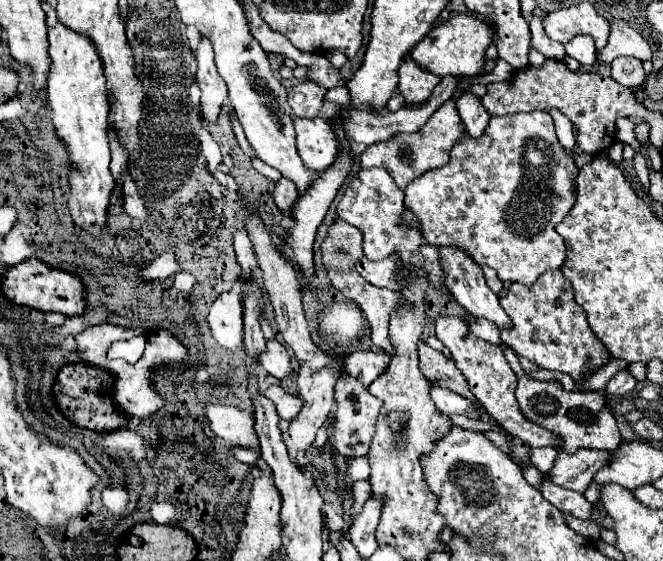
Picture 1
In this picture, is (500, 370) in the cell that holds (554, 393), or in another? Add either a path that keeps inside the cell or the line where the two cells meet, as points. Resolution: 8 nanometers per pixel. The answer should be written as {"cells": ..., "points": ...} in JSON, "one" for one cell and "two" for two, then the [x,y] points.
{"cells":"two","points":[[501,347],[505,358],[508,359],[510,366],[518,377],[515,395],[520,405],[520,410],[528,420],[556,433]]}

